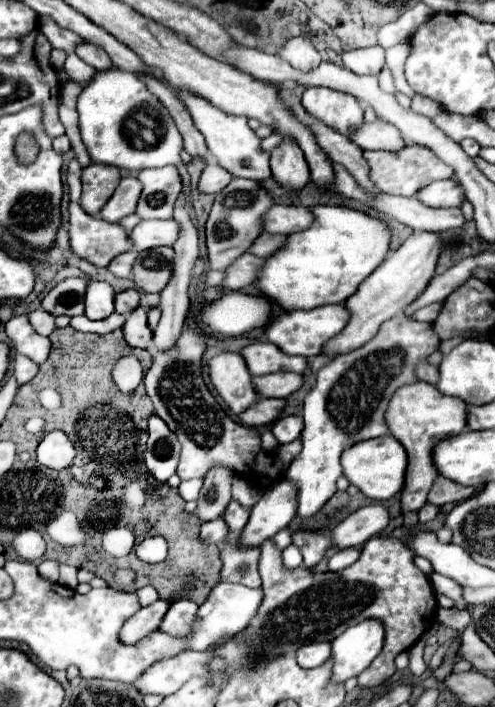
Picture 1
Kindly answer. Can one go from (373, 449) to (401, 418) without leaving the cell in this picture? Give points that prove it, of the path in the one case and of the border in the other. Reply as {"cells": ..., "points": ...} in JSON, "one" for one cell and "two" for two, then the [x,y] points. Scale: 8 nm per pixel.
{"cells":"two","points":[[389,434],[393,435],[403,445],[408,455],[405,486],[398,497]]}

